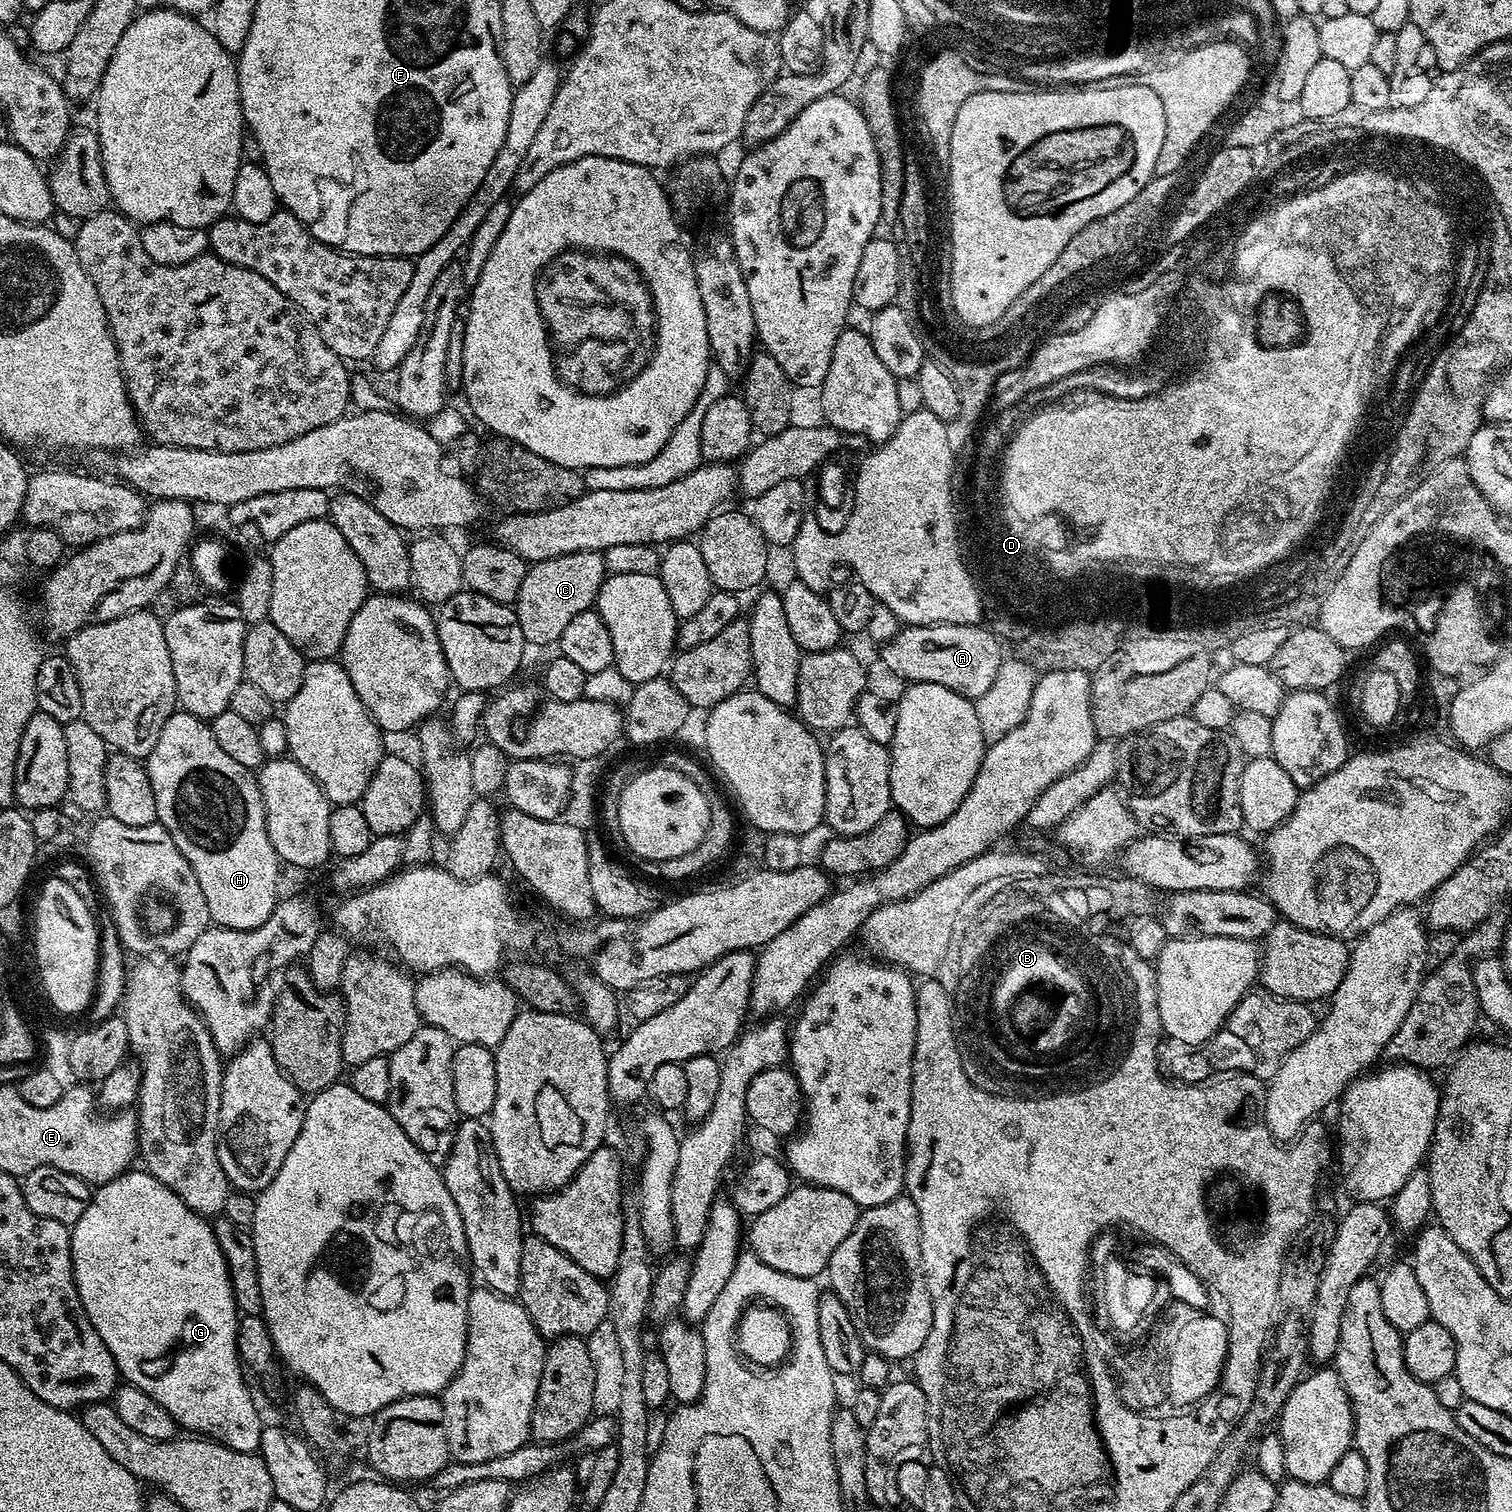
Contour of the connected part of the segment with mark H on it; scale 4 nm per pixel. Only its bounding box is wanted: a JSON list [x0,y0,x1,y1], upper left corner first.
[146,710,282,930]

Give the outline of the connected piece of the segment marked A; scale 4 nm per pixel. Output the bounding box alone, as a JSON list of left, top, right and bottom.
[879,624,1002,702]

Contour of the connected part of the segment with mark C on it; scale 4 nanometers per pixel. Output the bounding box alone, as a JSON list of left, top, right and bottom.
[514,552,605,645]

